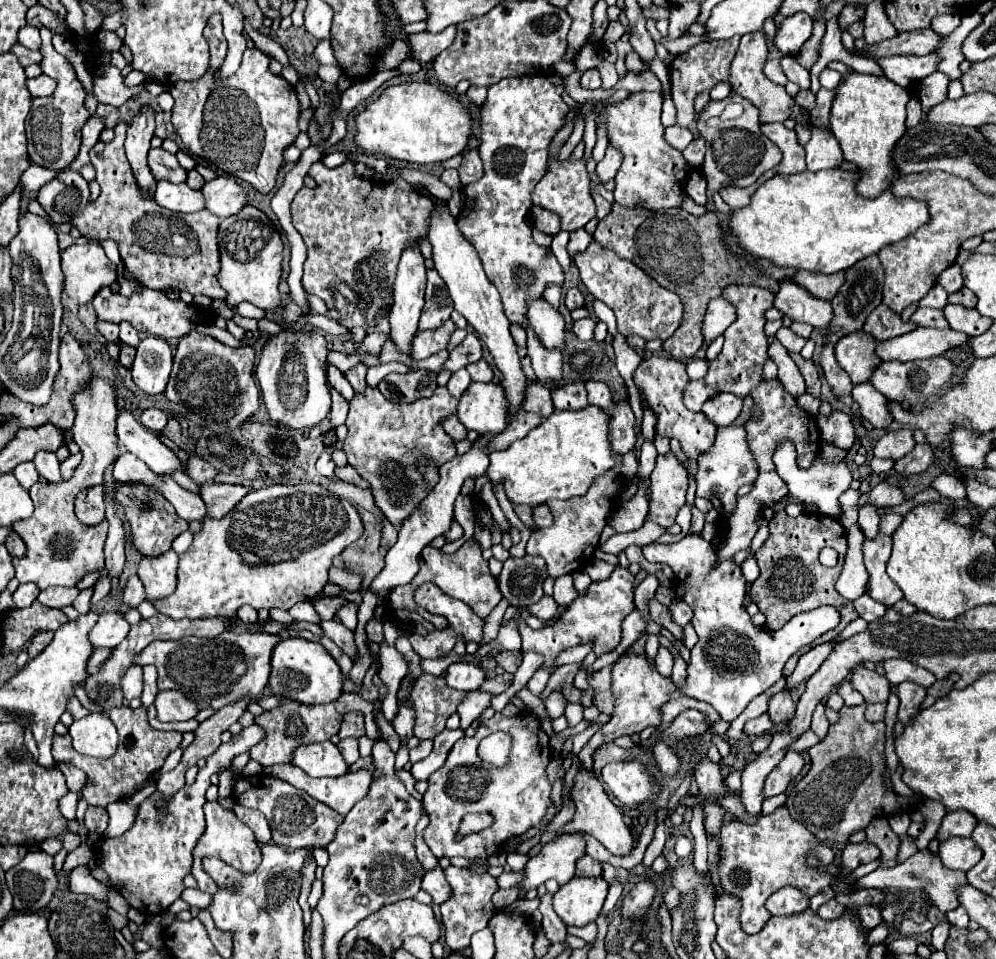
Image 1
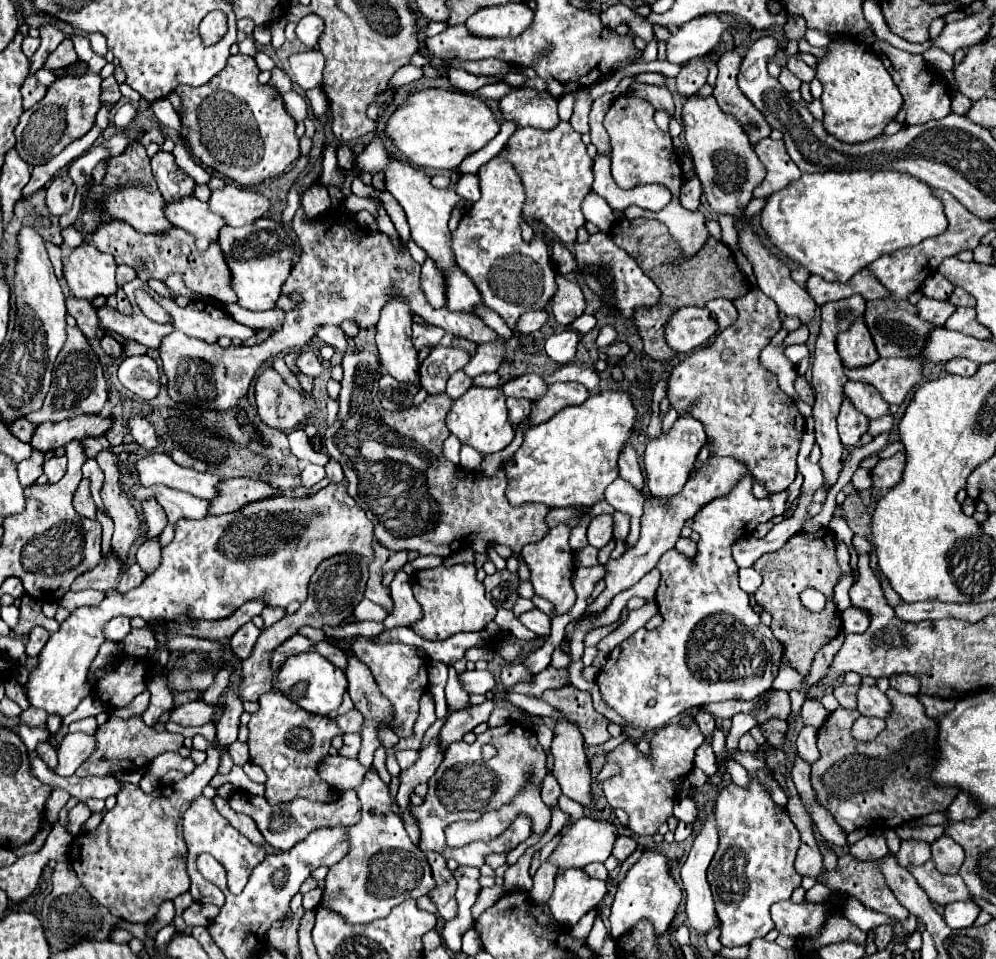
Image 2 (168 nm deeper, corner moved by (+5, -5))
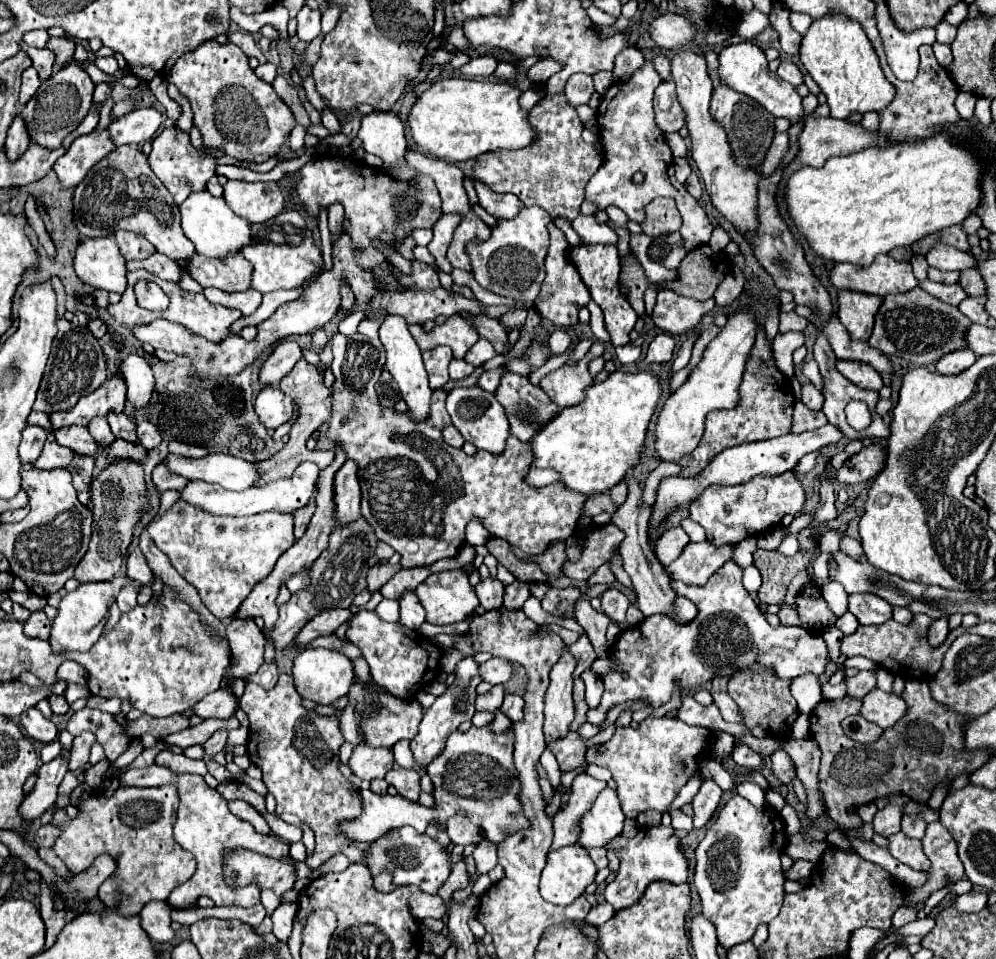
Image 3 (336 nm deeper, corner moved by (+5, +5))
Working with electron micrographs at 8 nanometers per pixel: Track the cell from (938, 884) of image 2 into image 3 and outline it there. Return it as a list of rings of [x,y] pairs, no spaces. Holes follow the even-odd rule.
[[[904,832],[888,836],[888,850],[896,860],[908,864],[914,870],[922,870],[922,872],[930,870],[930,862],[922,852],[922,842],[908,838]]]

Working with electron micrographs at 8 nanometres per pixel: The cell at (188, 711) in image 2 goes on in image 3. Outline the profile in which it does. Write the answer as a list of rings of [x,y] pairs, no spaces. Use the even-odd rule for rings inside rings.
[[[218,688],[202,698],[192,710],[202,718],[232,718],[238,710],[238,698],[228,692],[228,688]]]

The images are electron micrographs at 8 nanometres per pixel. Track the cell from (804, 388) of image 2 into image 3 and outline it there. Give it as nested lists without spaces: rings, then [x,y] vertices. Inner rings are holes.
[[[804,384],[802,386],[802,402],[810,410],[822,410],[824,396],[822,396],[822,392],[818,392],[818,388],[814,384]]]

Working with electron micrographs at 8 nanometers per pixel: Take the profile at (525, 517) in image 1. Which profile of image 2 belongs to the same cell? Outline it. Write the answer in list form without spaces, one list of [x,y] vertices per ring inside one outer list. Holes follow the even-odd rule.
[[[368,350],[346,354],[342,360],[342,368],[344,378],[340,382],[342,390],[338,398],[340,410],[336,422],[326,430],[324,446],[328,456],[340,462],[346,476],[348,494],[356,500],[356,504],[366,512],[366,516],[374,524],[374,534],[380,544],[394,552],[418,550],[420,554],[438,554],[446,558],[456,550],[463,550],[463,542],[469,546],[477,538],[504,544],[514,554],[518,554],[524,544],[532,544],[544,538],[544,534],[548,532],[548,526],[544,524],[544,512],[548,512],[548,506],[524,504],[520,508],[512,508],[508,500],[504,500],[506,482],[502,468],[494,478],[486,478],[482,474],[478,474],[478,480],[476,474],[470,474],[470,478],[456,478],[456,466],[442,454],[442,442],[450,434],[446,428],[446,414],[452,404],[452,400],[444,392],[428,396],[420,406],[414,406],[412,410],[390,412],[382,408],[376,396],[378,378],[382,376],[376,354]],[[362,460],[380,462],[380,472],[366,472]]]

